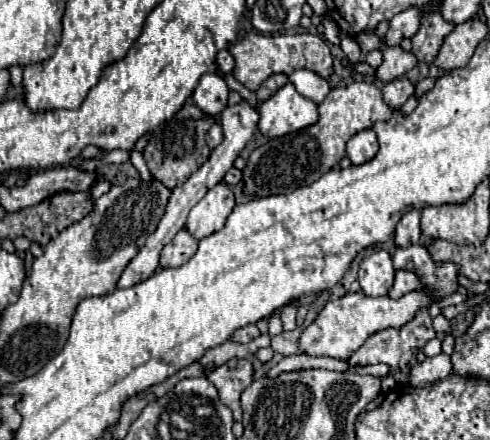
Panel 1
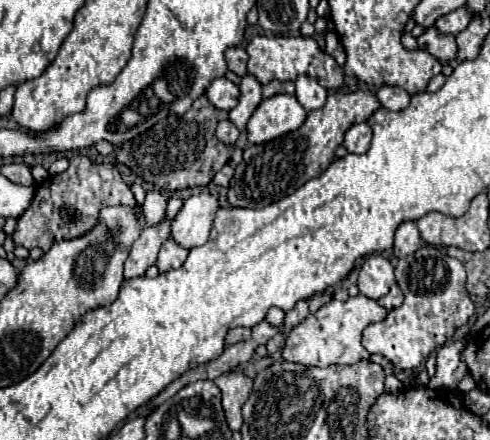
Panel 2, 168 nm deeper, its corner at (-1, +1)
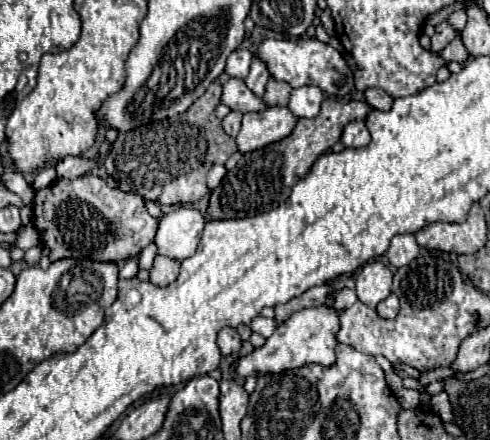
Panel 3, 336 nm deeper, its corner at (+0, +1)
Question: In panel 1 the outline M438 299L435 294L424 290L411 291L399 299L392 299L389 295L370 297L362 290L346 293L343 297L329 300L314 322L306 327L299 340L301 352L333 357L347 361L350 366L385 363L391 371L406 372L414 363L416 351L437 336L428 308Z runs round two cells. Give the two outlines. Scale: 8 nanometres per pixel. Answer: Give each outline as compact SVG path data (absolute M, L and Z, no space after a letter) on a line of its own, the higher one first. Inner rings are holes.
M362 290L346 293L343 297L329 300L314 322L306 327L299 340L301 352L347 361L371 335L384 329L404 327L421 309L429 308L438 299L435 294L424 290L411 291L399 299L392 299L389 295L370 297Z
M428 308L421 309L416 317L410 323L406 323L404 327L400 327L400 329L384 329L378 331L378 333L374 333L347 359L347 362L350 363L350 366L357 365L358 367L385 363L391 368L391 371L408 371L409 366L414 363L416 351L421 350L426 345L426 342L437 336L437 333L434 333L434 329L432 328L433 319L430 316Z

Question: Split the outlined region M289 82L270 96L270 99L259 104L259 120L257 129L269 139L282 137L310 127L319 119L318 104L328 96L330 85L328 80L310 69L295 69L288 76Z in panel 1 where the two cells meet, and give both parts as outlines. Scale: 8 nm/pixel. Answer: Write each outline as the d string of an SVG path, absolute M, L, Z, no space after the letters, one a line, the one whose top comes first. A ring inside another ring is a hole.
M295 69L288 76L288 79L299 93L317 104L322 103L331 91L328 80L310 69Z
M286 83L284 87L278 89L276 93L270 96L270 99L259 104L259 120L257 129L262 135L269 139L282 137L283 135L294 133L310 127L317 123L319 119L318 104L297 91L293 83Z

